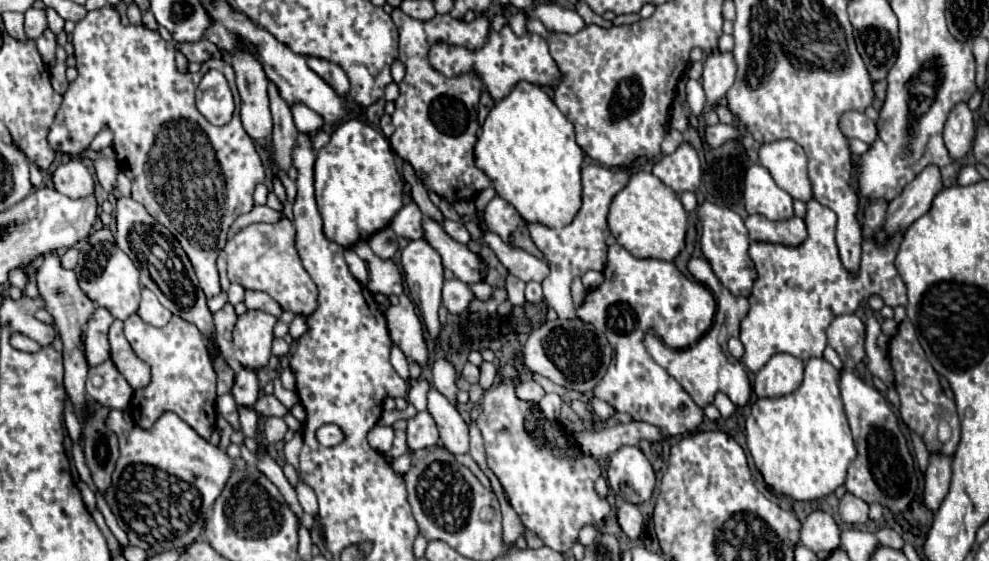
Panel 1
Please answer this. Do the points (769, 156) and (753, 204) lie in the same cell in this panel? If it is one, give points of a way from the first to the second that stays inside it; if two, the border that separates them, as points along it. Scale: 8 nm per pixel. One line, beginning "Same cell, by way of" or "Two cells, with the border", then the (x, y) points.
Two cells, with the border (757, 161), (770, 171), (774, 182), (782, 190), (788, 192), (793, 201)

